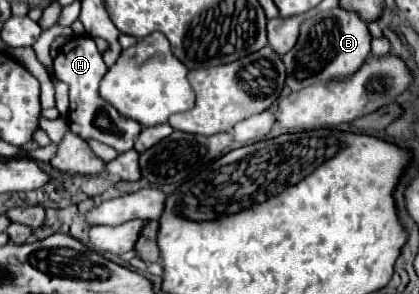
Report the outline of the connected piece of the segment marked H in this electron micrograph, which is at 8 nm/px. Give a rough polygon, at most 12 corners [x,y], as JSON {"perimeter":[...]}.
{"perimeter":[[88,35],[70,39],[54,75],[70,85],[70,131],[116,151],[142,127],[98,95],[108,67]]}

